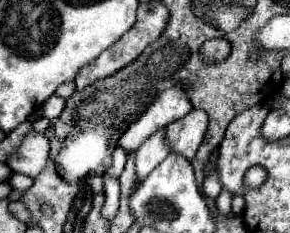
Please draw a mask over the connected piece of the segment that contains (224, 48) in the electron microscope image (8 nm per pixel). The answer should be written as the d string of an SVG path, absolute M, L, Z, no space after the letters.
M212 39L202 45L202 55L206 61L222 61L230 53L230 43L224 39Z

